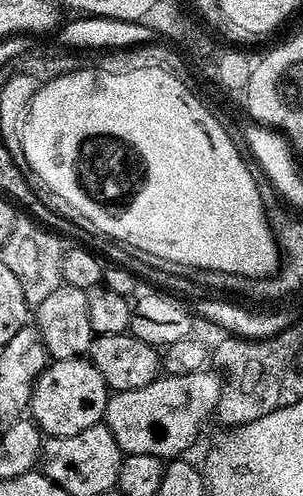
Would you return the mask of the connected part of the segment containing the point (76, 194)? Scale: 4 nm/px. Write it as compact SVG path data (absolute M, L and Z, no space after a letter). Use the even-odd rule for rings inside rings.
M94 67L91 69L80 69L74 73L68 73L67 75L59 75L55 79L44 82L38 89L41 90L28 98L28 110L25 114L25 123L23 125L24 133L21 136L21 153L27 159L27 163L31 163L31 171L35 171L35 175L39 175L39 177L43 179L43 183L47 183L47 187L51 187L51 191L55 191L55 195L59 195L59 199L67 199L67 203L71 203L71 207L75 207L77 214L82 218L86 217L99 232L106 233L107 236L114 237L115 240L122 241L123 244L130 245L133 249L138 249L138 254L144 255L150 253L159 259L170 261L171 263L179 263L181 266L188 267L189 269L208 269L210 274L213 275L217 275L217 273L234 273L235 276L239 277L238 279L252 279L271 277L273 274L276 274L282 263L281 252L277 246L277 238L273 236L273 231L265 218L263 202L260 198L259 191L257 190L255 179L252 178L252 173L249 170L250 162L246 160L241 152L239 152L235 143L230 139L227 131L223 129L218 121L218 114L216 112L212 113L212 111L209 110L191 90L189 90L189 87L186 87L185 85L175 87L175 83L172 79L165 78L165 73L156 73L154 69L151 71L142 71L142 73L124 72L122 74L112 75L110 72ZM96 181L99 188L109 189L109 193L93 193L93 184L95 184ZM124 185L129 189L133 189L133 193L121 193L121 188L123 188Z

